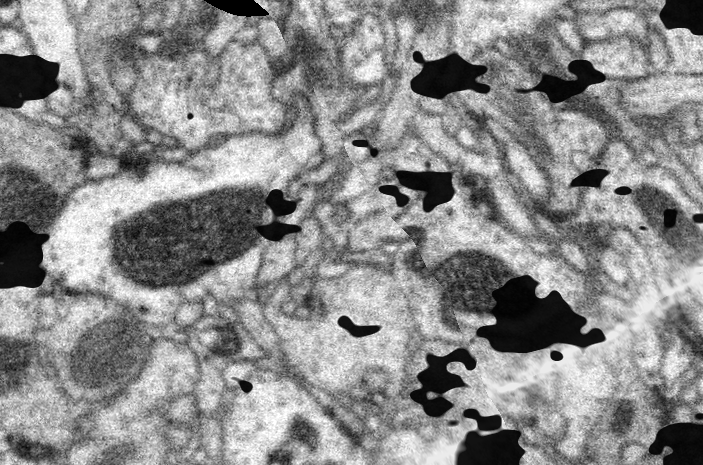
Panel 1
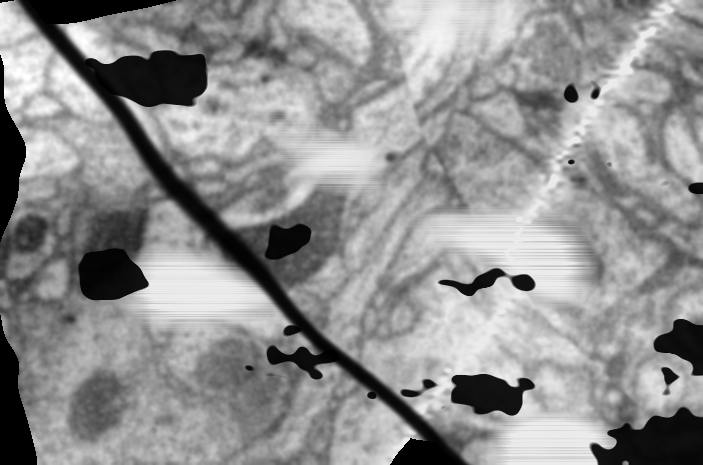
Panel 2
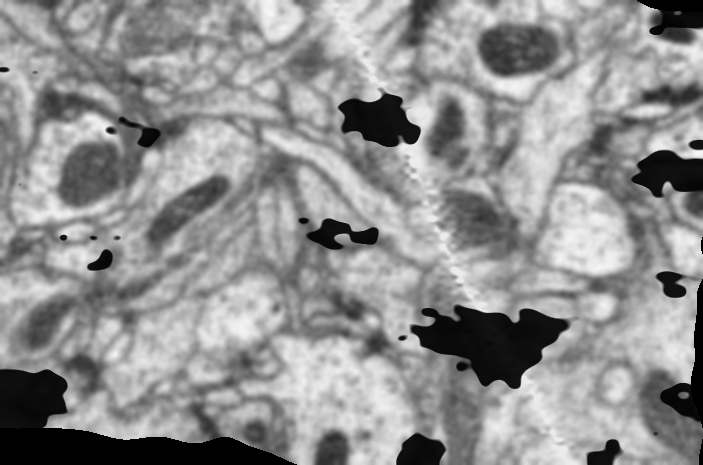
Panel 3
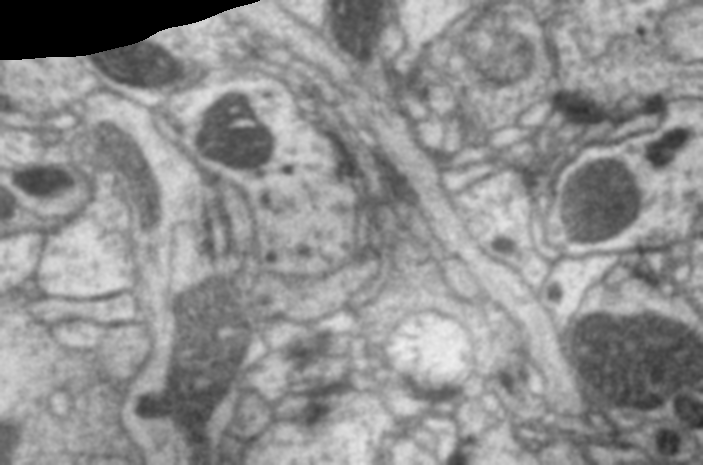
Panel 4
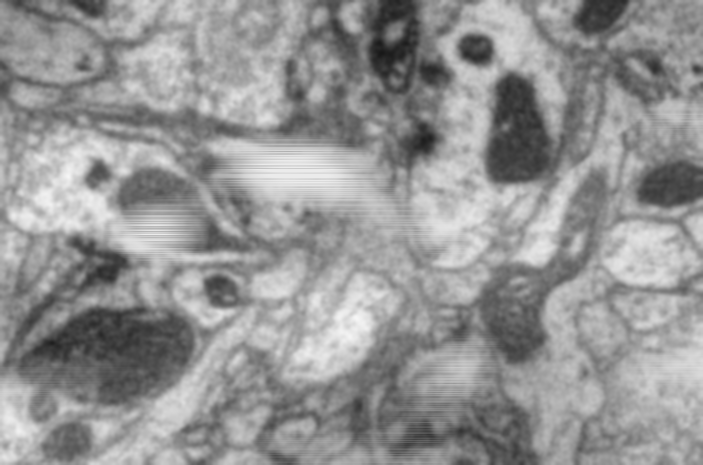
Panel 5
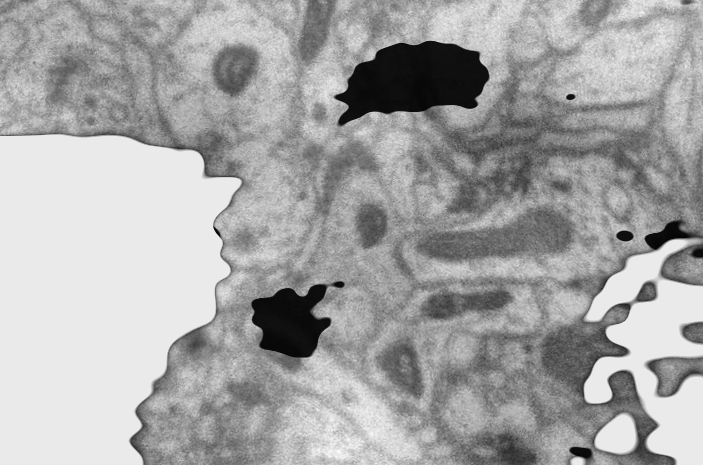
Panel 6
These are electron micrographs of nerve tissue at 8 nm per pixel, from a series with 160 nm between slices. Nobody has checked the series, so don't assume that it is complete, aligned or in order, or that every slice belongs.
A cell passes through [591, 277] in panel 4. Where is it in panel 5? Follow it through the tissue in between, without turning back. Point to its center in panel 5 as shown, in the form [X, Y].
[192, 294]

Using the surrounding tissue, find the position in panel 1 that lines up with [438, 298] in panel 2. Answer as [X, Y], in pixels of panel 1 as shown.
[359, 291]

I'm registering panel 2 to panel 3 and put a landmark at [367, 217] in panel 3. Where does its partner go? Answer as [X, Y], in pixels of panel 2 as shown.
[343, 287]

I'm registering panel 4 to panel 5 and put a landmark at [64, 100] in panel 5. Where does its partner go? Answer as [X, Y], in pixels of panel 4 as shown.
[675, 90]

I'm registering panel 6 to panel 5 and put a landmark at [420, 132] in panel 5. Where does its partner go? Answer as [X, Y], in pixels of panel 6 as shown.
[304, 137]

